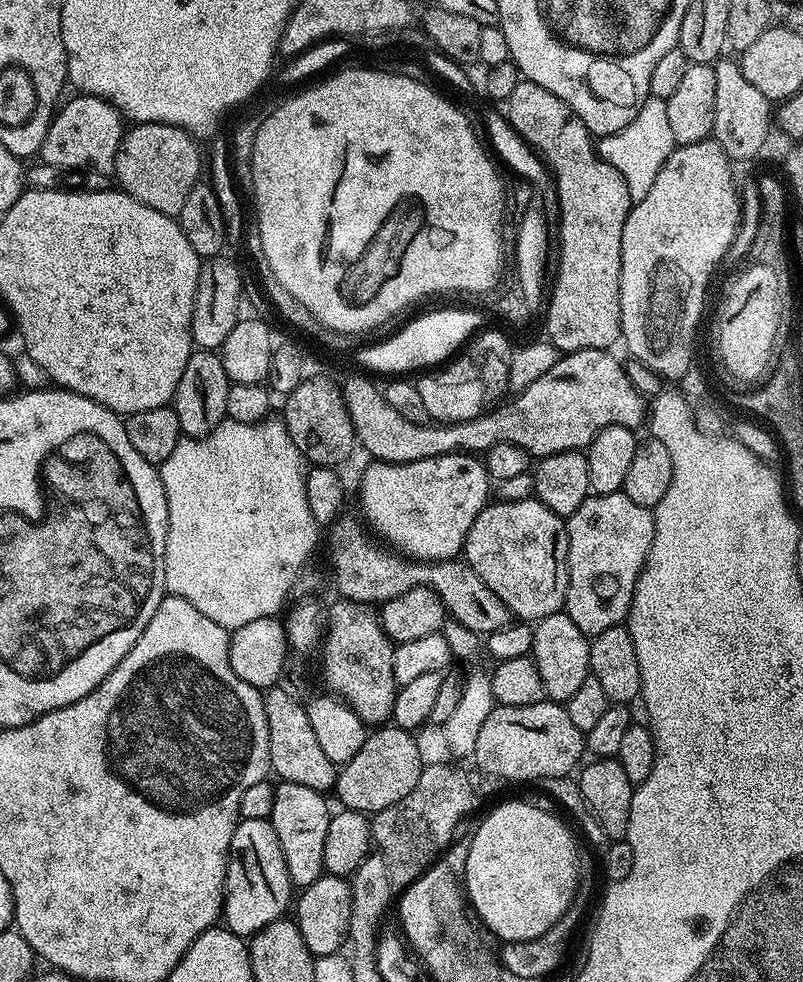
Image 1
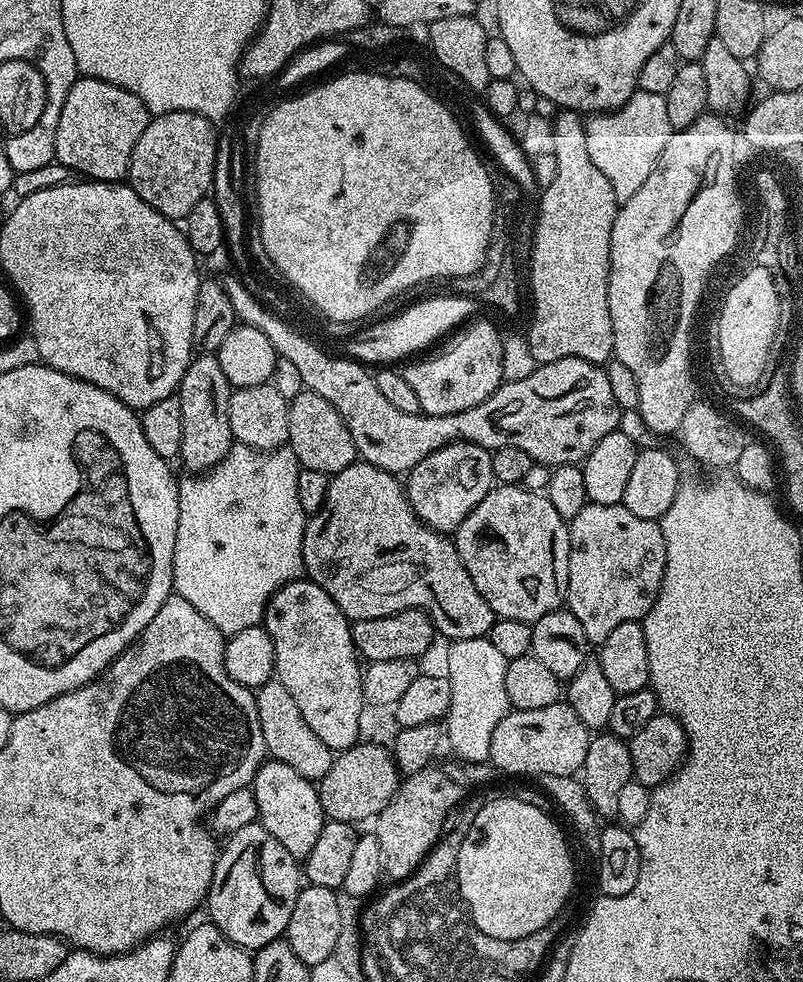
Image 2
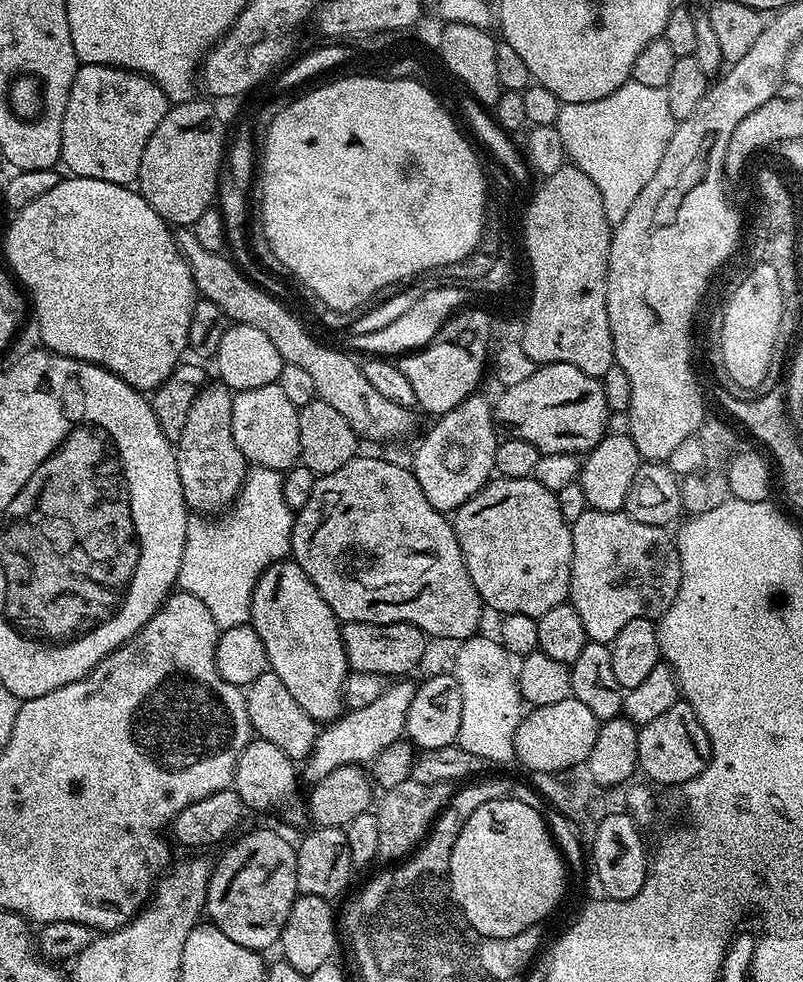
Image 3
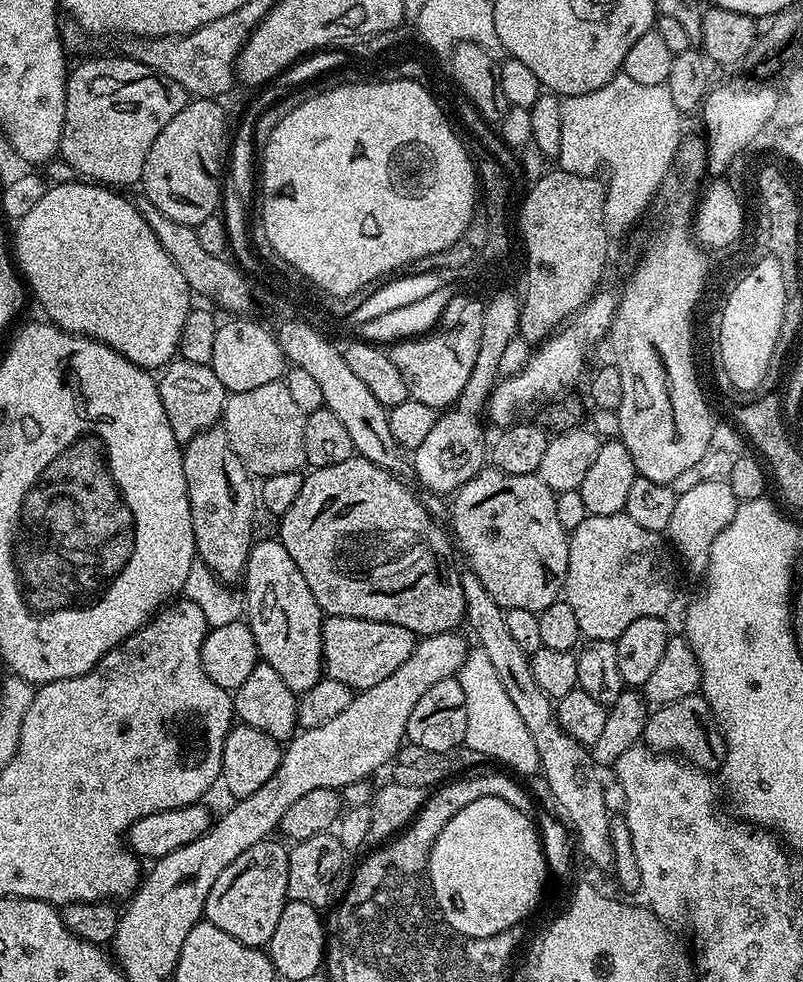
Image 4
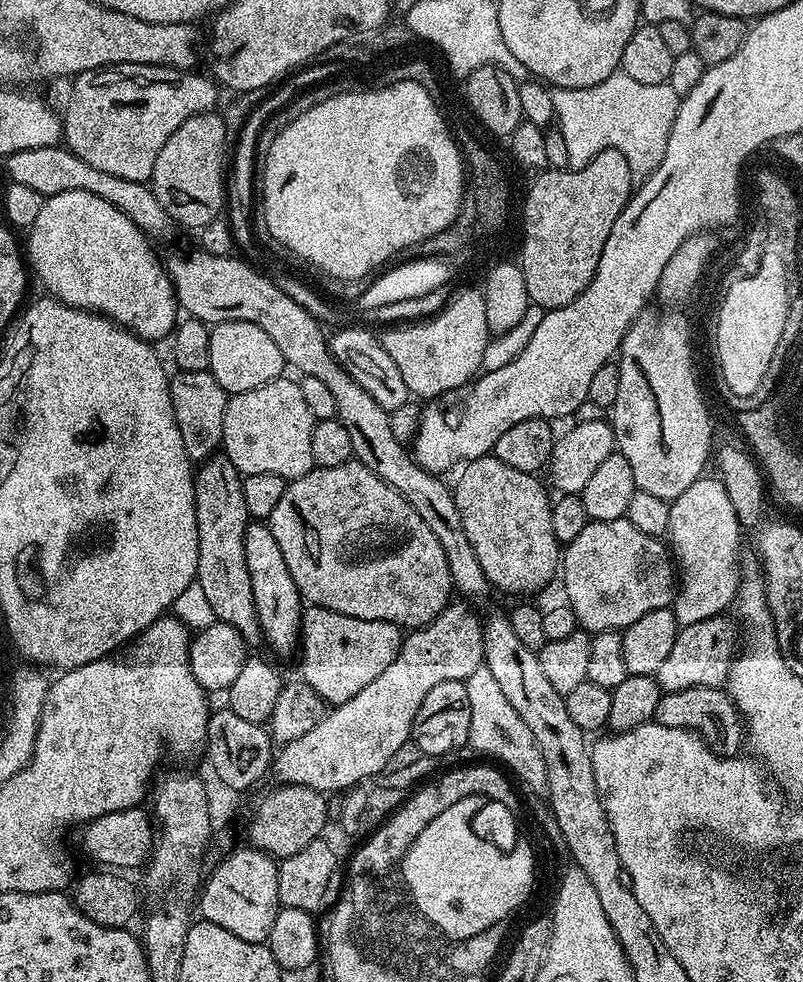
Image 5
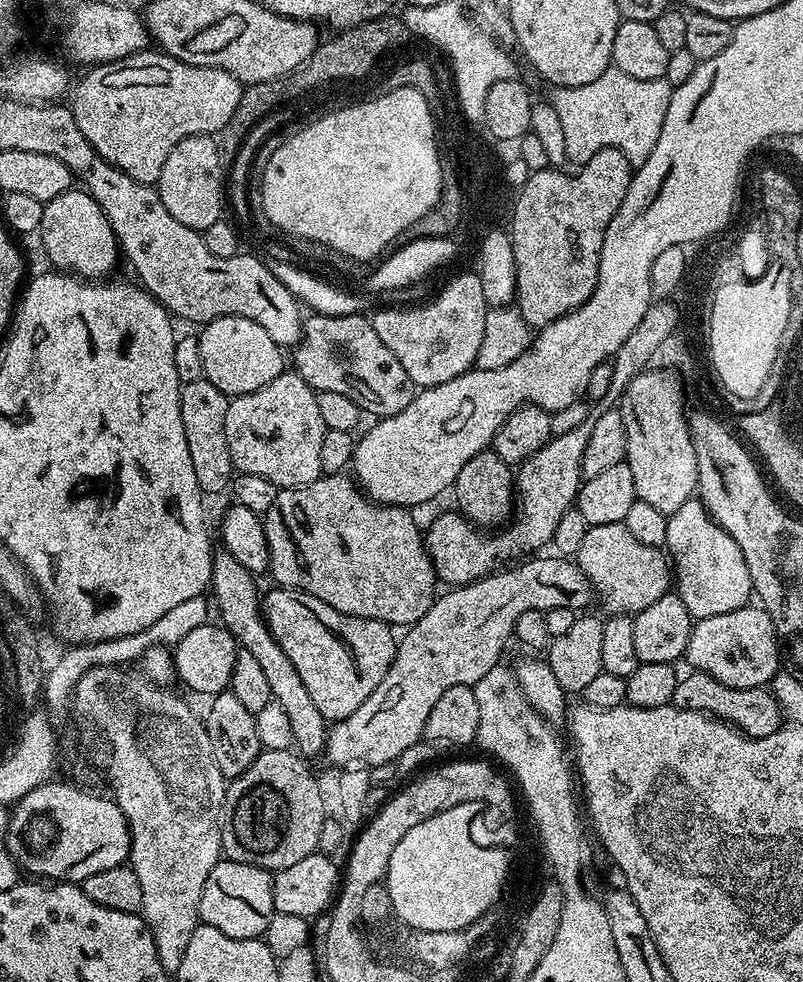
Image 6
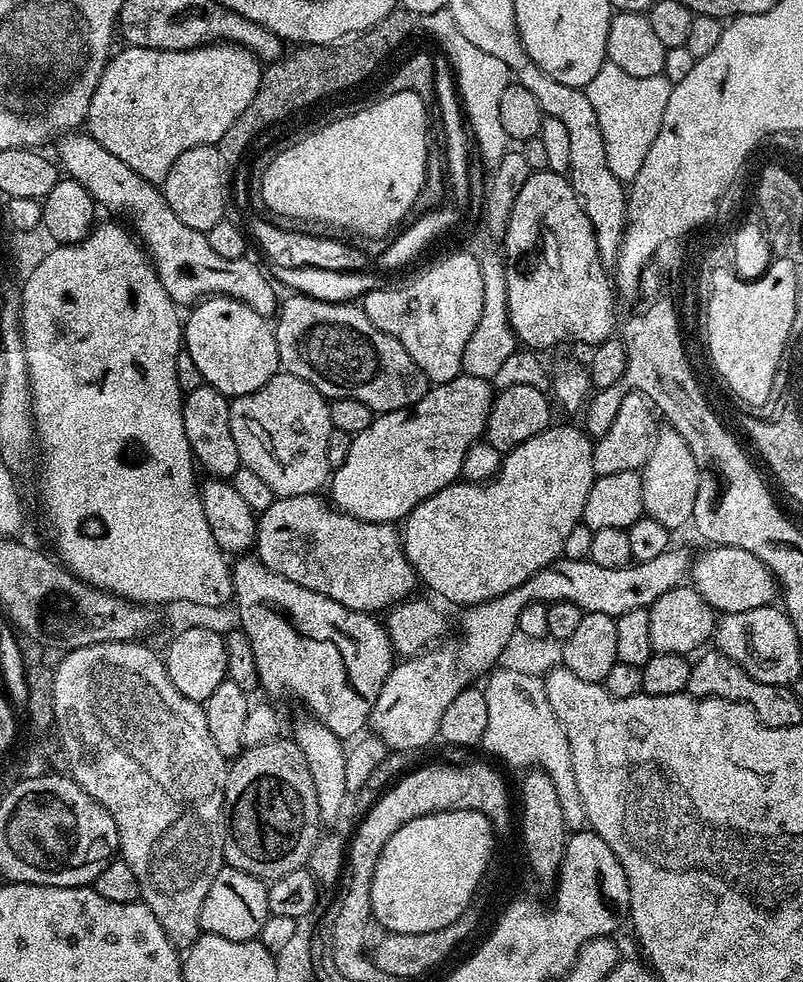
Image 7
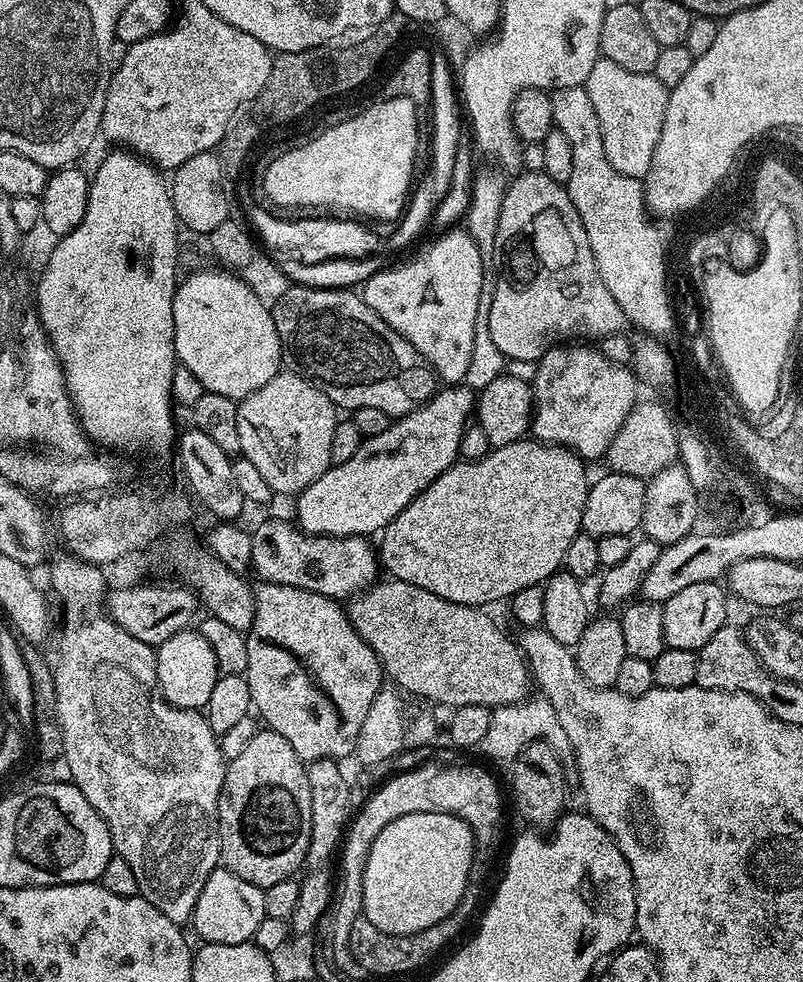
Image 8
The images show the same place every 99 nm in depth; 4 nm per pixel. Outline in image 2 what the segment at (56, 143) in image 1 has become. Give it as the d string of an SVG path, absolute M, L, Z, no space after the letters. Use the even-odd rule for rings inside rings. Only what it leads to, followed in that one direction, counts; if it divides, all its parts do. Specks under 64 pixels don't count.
M80 76L70 86L66 102L62 102L62 114L58 118L56 131L55 163L74 170L92 182L123 181L128 174L130 154L134 154L134 145L138 138L142 138L142 130L146 130L149 119L148 107L144 105L142 98L138 98L138 94L130 94L130 90L122 90L122 86L114 86L98 78Z

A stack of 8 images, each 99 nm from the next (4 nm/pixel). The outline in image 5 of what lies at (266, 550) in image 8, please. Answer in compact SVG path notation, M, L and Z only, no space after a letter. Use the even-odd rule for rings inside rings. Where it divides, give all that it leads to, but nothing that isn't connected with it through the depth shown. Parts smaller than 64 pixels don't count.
M353 458L342 466L330 466L329 468L313 467L312 471L300 476L297 480L289 480L284 485L282 499L278 506L274 506L274 514L270 514L266 521L268 529L274 534L274 542L278 542L278 550L282 550L282 558L286 558L286 570L290 570L290 578L294 578L294 586L298 586L301 601L317 608L329 608L332 612L346 614L363 620L377 620L378 622L390 622L401 630L415 630L423 628L430 623L453 599L454 589L452 587L452 575L450 566L446 562L446 554L442 550L442 542L434 538L430 526L422 522L418 510L398 494L385 480L378 478L359 460Z

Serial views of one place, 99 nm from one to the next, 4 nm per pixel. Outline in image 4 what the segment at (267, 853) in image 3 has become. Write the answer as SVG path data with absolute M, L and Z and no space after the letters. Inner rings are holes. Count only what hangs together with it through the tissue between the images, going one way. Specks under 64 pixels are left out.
M276 838L250 846L250 850L244 851L239 858L234 858L234 862L230 862L230 866L226 866L222 874L218 874L214 886L210 886L203 919L226 930L230 938L251 948L263 949L270 934L274 934L278 917L289 901L286 890L287 873L288 848L280 845Z

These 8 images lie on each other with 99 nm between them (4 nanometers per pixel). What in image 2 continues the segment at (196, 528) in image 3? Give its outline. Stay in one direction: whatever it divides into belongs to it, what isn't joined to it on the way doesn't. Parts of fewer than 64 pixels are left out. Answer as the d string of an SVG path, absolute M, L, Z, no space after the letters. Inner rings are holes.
M236 442L222 462L203 474L188 474L185 480L179 481L172 586L175 595L186 598L198 614L206 614L225 637L233 636L238 630L257 627L263 621L269 598L288 581L305 575L302 538L306 513L302 510L302 502L298 502L300 469L295 454L287 446L260 452Z

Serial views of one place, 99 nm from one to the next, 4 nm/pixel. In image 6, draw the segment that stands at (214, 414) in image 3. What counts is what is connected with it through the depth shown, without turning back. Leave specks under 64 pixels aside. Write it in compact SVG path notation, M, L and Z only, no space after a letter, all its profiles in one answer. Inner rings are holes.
M220 550L212 557L212 582L210 596L214 608L220 611L219 623L227 628L237 645L243 651L249 652L262 665L266 679L270 681L270 694L286 710L286 718L290 718L290 730L295 751L305 758L320 756L324 745L328 742L329 721L314 706L314 698L310 698L310 690L306 690L306 682L298 678L298 670L294 670L294 662L286 658L282 646L272 636L268 629L268 621L264 618L262 607L262 592L256 589L257 577L246 566L239 564L230 553Z

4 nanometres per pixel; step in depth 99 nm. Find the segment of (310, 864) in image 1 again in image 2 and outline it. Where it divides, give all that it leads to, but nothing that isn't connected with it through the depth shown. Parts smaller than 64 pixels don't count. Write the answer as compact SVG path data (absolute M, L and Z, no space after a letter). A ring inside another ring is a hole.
M268 758L260 765L250 787L258 802L258 823L270 834L274 834L274 838L278 838L278 842L282 842L282 846L286 846L286 850L290 850L290 854L297 862L303 862L314 850L314 842L318 842L318 834L322 834L322 826L326 823L317 785L311 780L302 778L302 774L298 774L298 770L286 766L286 762Z

